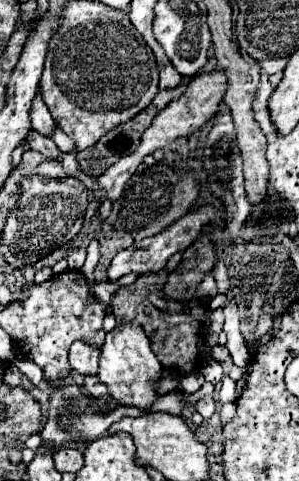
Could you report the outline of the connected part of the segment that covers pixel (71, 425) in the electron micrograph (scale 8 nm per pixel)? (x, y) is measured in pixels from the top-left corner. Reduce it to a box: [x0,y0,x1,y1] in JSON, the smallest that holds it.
[42,385,144,441]

